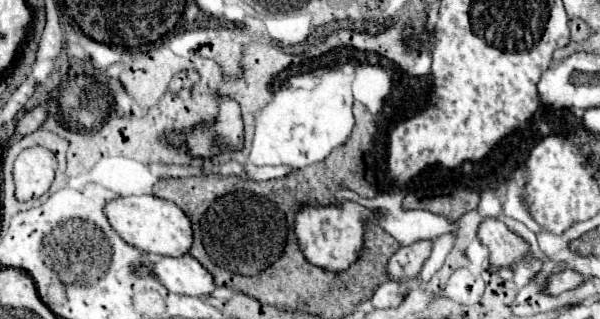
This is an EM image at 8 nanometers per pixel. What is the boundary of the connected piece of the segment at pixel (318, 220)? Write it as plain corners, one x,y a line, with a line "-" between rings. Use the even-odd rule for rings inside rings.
341,203
341,207
305,207
297,213
295,219
299,247
303,255
317,267
325,267
331,271
348,269
357,260
363,247
363,223
371,221
373,215
375,213
357,203

